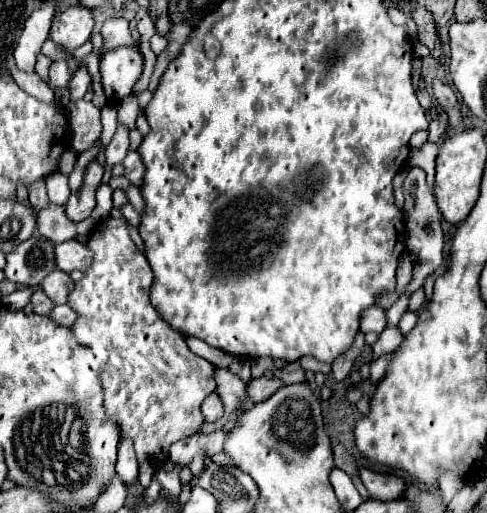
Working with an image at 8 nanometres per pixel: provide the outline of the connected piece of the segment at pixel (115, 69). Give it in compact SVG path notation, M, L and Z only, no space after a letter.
M120 46L106 52L100 60L100 74L108 104L118 104L132 94L142 74L142 54L136 46Z

